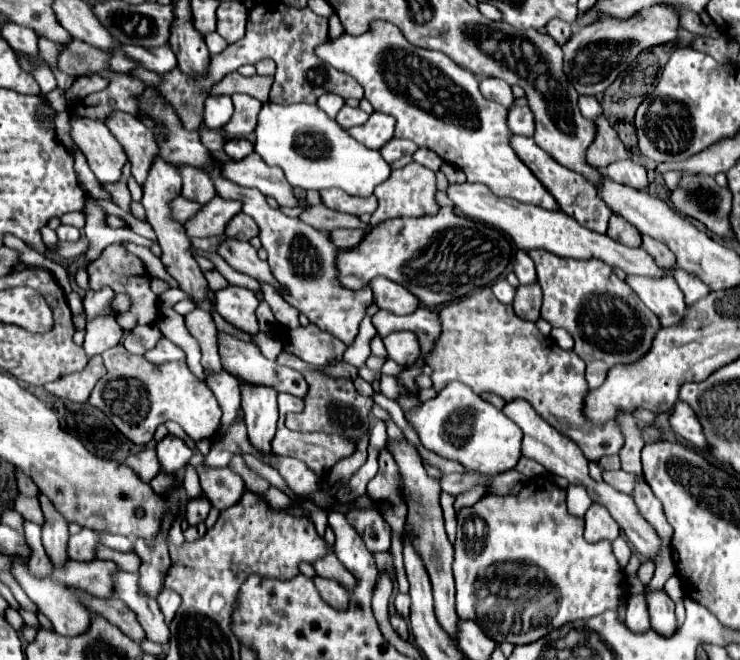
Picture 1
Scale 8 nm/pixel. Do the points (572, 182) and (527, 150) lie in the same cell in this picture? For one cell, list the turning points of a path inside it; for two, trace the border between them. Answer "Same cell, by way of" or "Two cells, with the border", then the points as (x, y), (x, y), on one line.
Same cell, by way of (539, 154)

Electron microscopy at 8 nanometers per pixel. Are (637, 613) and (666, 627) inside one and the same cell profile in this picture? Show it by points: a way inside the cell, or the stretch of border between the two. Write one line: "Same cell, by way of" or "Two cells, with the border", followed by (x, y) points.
Two cells, with the border (644, 594), (646, 598), (646, 605), (649, 611), (652, 630)

